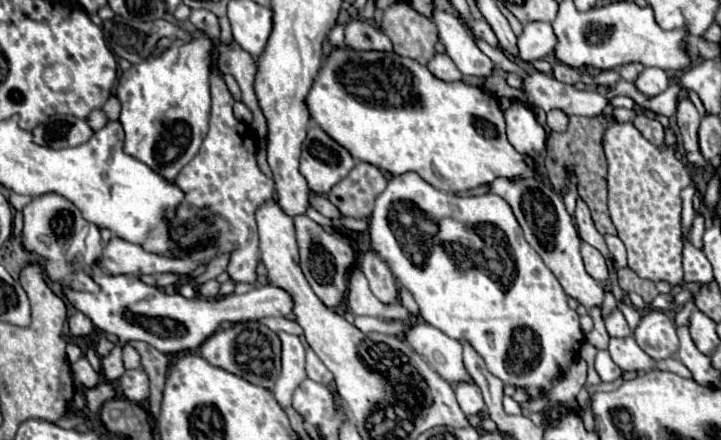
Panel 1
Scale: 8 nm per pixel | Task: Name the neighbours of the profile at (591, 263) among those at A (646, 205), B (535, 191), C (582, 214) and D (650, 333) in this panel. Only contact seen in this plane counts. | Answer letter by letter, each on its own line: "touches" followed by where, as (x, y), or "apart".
A: apart
B: touches (584, 266)
C: touches (595, 247)
D: apart

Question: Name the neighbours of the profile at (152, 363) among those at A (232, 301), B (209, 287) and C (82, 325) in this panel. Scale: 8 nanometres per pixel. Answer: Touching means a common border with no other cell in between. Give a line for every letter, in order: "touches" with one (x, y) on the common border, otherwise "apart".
A: touches (149, 344)
B: apart
C: apart

